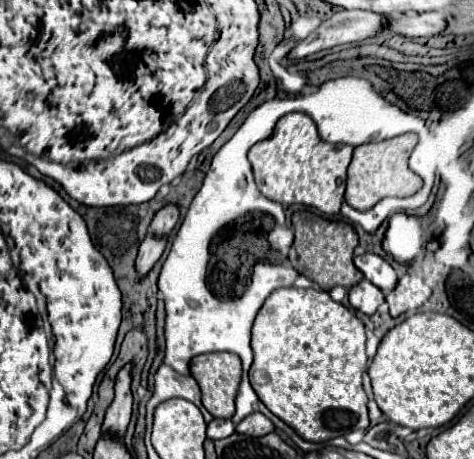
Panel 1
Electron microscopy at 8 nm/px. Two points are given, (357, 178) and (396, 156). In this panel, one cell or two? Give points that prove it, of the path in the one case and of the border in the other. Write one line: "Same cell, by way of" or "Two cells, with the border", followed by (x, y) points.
Same cell, by way of (381, 171)

